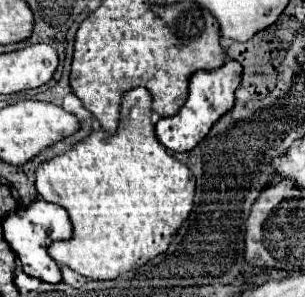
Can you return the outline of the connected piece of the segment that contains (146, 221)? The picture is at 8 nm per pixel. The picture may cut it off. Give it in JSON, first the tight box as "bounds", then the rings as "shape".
{"bounds":[35,87,195,279],"shape":[[[133,87],[123,91],[121,97],[119,129],[115,133],[91,131],[89,137],[71,149],[41,163],[35,169],[35,189],[45,201],[65,207],[73,225],[73,237],[67,241],[53,241],[47,247],[49,255],[59,265],[67,265],[89,279],[115,279],[167,249],[173,233],[193,207],[195,177],[157,141],[155,125],[151,123],[149,91],[145,87]]]}

